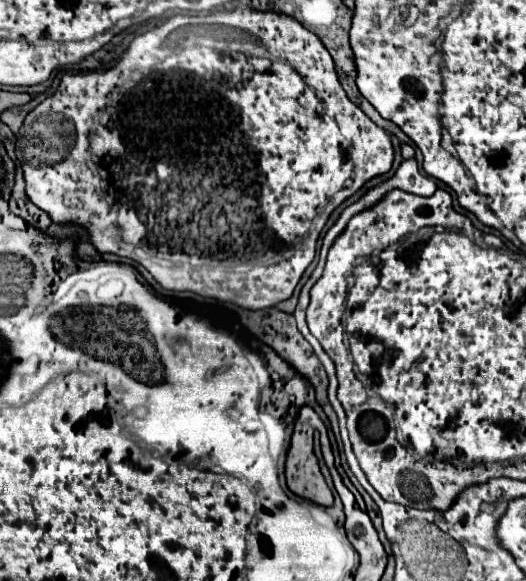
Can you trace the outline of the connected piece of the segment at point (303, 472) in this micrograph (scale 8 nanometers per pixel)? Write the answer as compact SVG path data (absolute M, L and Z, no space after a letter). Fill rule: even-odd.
M304 406L300 410L300 416L296 420L296 426L294 426L294 436L292 436L292 446L288 450L288 460L286 460L286 484L288 488L300 496L300 498L306 498L306 500L312 500L320 506L332 506L334 504L334 496L332 496L332 490L328 488L322 472L320 472L320 466L318 466L318 458L314 454L314 446L312 446L312 438L314 438L314 432L320 432L324 438L324 446L328 444L328 434L326 434L326 428L322 424L322 420L318 418L318 414L310 408L310 406Z

